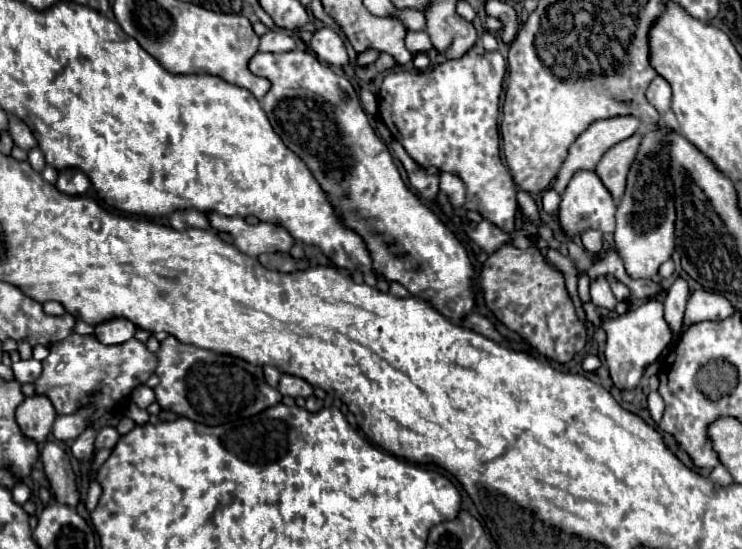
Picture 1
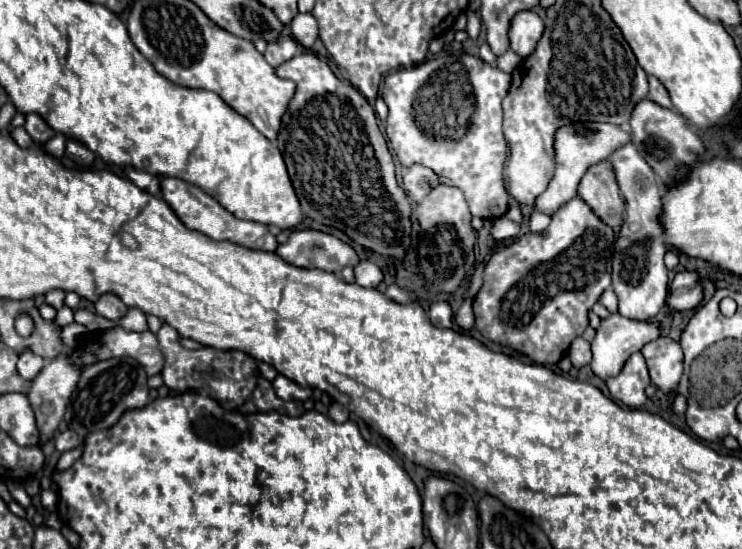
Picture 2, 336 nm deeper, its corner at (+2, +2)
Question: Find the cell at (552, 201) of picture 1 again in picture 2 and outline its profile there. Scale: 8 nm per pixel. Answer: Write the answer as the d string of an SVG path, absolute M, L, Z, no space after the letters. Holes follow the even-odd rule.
M533 210L531 218L529 218L529 226L533 232L543 232L549 226L549 222L551 222L551 216L541 210Z

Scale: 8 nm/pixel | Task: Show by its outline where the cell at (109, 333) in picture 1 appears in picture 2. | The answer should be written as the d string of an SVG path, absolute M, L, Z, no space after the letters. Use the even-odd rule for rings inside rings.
M103 294L97 302L95 302L95 310L99 316L107 318L107 320L121 320L127 314L127 306L115 296L115 294Z

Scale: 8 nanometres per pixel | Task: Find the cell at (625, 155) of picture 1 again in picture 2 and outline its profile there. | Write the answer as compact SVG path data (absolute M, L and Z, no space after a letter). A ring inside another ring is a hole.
M603 160L591 166L585 172L577 192L605 224L621 226L623 212L625 212L625 200L619 192L615 172L609 160Z

